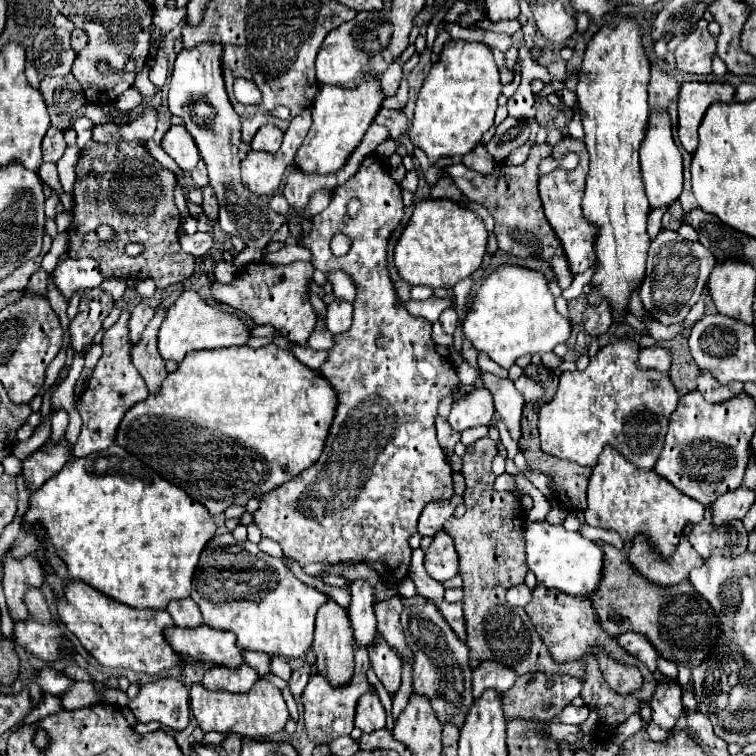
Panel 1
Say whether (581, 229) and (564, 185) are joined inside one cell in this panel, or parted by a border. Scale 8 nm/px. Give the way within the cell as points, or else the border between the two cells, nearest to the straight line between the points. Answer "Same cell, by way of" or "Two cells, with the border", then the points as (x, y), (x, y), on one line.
Same cell, by way of (573, 206)

